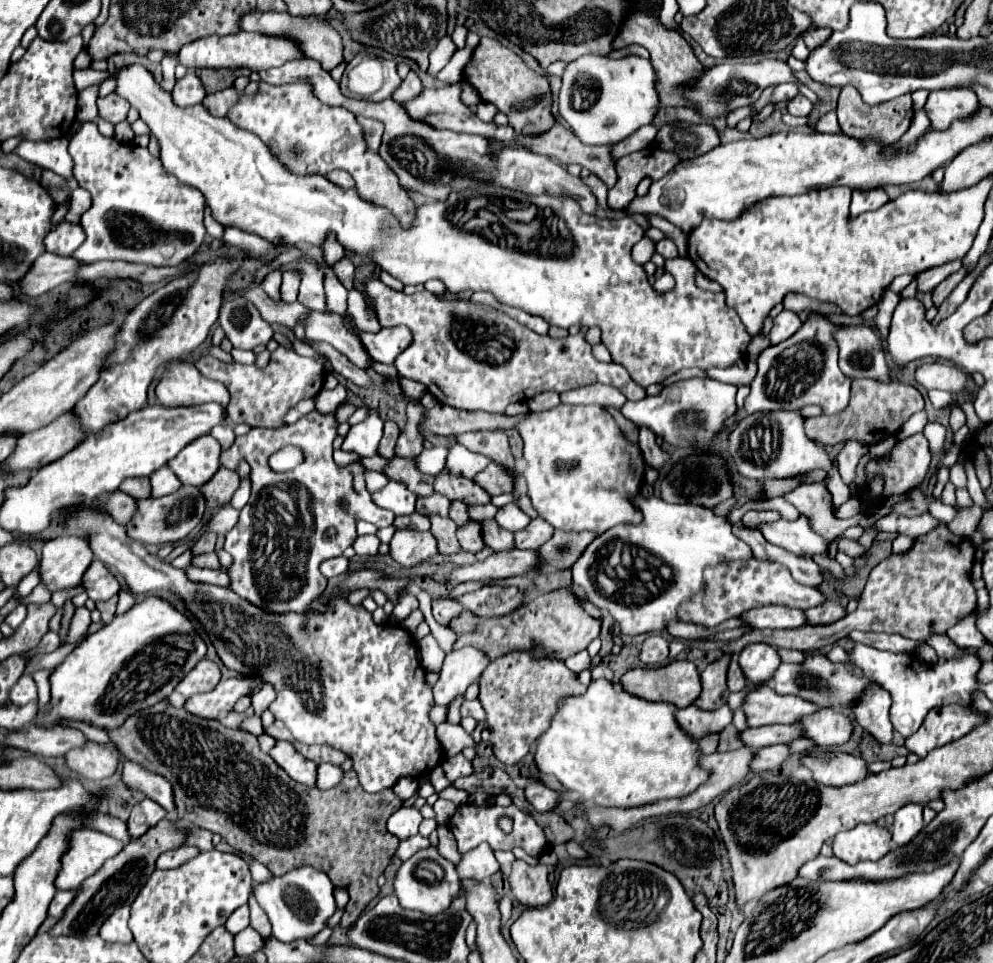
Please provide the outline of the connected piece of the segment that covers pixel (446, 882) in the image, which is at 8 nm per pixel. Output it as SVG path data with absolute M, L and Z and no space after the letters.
M424 848L418 850L412 858L402 862L402 866L396 870L394 878L394 892L404 908L426 912L430 916L444 912L450 906L450 900L460 890L460 878L454 872L454 864L444 860L436 848Z

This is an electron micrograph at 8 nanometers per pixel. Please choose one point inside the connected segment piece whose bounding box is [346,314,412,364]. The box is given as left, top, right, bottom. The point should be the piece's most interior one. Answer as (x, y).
(384, 345)

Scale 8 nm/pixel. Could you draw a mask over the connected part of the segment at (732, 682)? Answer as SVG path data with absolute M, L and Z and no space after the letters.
M732 656L730 666L728 666L728 690L740 692L744 686L746 686L746 678L738 666L738 656Z

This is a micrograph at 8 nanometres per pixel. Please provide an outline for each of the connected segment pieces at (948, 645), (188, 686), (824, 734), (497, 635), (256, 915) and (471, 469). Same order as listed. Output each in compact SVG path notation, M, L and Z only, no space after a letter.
M932 634L930 638L926 638L926 642L930 648L936 650L938 656L944 656L944 658L950 658L950 656L960 656L964 652L970 652L970 654L976 654L976 650L960 650L950 638L946 638L946 634Z
M204 658L198 666L194 666L184 676L184 680L176 686L176 690L184 698L190 698L190 696L200 694L200 692L210 692L218 682L220 682L220 668L218 668L218 664Z
M824 708L814 714L802 716L796 720L796 724L802 728L804 738L816 742L822 748L846 744L852 736L850 718L832 708Z
M560 588L554 592L548 592L540 596L534 604L520 606L514 612L490 620L482 620L476 630L458 636L454 642L454 650L464 648L464 646L474 646L480 648L488 654L490 660L502 656L504 652L512 650L522 650L522 648L534 648L536 644L544 650L544 654L552 654L556 658L568 658L574 652L586 650L586 646L598 638L600 634L600 618L590 616L582 602L586 600L584 594L576 594L572 588Z
M250 896L250 926L262 936L262 938L270 938L272 936L272 928L268 922L268 916L262 912L262 908L258 908L258 902L254 902L254 898Z
M454 444L450 448L450 452L448 452L448 464L446 464L446 468L452 474L474 478L474 474L478 474L488 464L490 464L490 460L486 460L486 456L478 456L476 452L470 452L462 444Z

